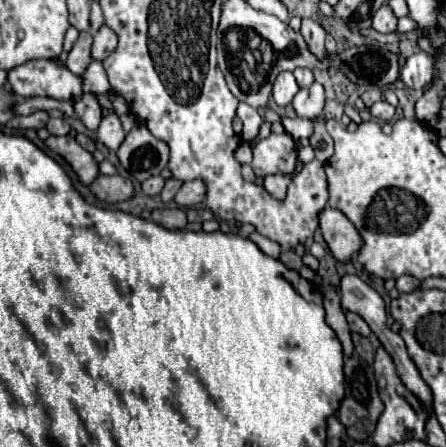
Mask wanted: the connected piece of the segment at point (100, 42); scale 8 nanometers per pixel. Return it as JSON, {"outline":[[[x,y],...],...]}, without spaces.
{"outline":[[[100,26],[100,30],[94,34],[94,44],[92,44],[92,58],[104,60],[108,54],[116,50],[116,32],[108,30],[108,26]]]}

